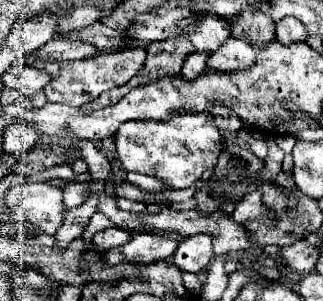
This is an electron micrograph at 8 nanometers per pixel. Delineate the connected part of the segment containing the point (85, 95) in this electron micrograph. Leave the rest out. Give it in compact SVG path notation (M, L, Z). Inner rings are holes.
M127 48L115 54L97 54L85 60L69 60L69 62L49 62L47 58L37 58L33 54L27 56L29 64L37 70L43 70L51 76L51 82L45 86L45 94L49 102L61 102L69 106L83 106L99 98L101 92L111 90L115 86L127 84L145 64L143 48Z

